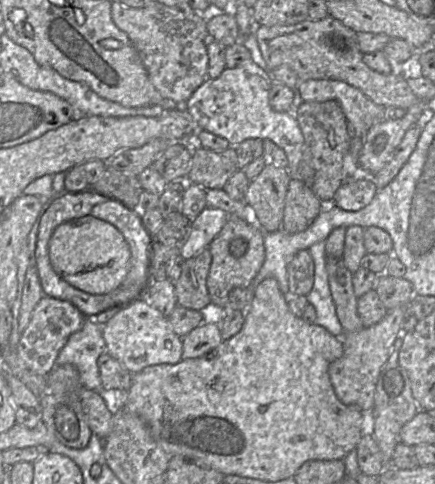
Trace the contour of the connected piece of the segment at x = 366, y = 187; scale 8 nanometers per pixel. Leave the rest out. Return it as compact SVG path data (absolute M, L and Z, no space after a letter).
M372 179L346 180L335 192L332 204L346 211L359 211L371 203L377 192Z

